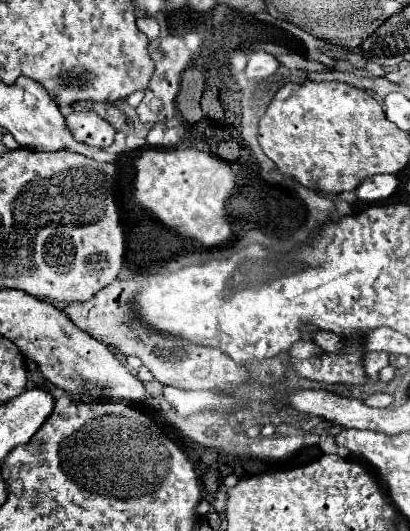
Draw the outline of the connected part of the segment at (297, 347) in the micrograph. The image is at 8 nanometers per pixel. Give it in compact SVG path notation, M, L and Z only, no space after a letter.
M300 339L291 347L289 354L293 358L304 360L318 355L321 352L322 349L315 345L314 342Z

